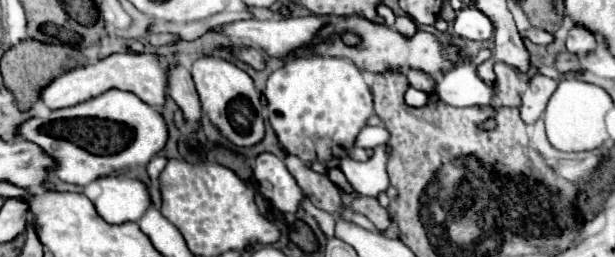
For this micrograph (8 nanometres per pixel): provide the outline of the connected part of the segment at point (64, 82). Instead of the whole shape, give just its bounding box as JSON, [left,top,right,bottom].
[42,53,172,109]

